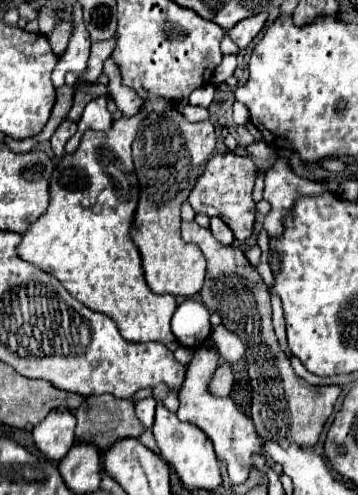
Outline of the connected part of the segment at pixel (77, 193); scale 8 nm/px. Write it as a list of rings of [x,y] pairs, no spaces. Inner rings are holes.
[[[161,97],[147,99],[142,110],[127,118],[119,118],[113,122],[113,130],[109,134],[97,134],[89,130],[85,138],[81,138],[77,150],[73,154],[65,154],[57,168],[53,170],[51,176],[51,204],[47,212],[29,224],[27,232],[23,234],[17,254],[35,266],[39,266],[43,272],[49,276],[55,276],[67,292],[85,304],[87,308],[95,312],[103,312],[111,316],[125,340],[131,342],[161,342],[165,344],[171,352],[179,348],[179,340],[173,336],[169,322],[171,316],[177,308],[175,296],[157,296],[149,290],[145,278],[143,278],[143,268],[141,268],[141,256],[135,244],[129,238],[129,224],[133,222],[133,212],[137,208],[139,200],[139,184],[135,178],[133,170],[133,160],[131,160],[131,144],[135,140],[137,128],[151,112],[163,114],[172,110],[173,106],[169,100]]]

